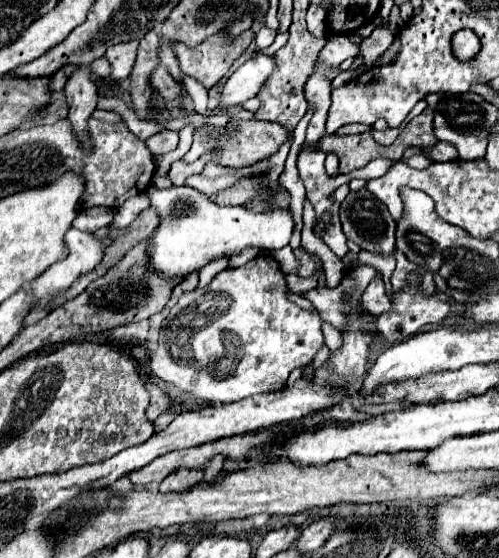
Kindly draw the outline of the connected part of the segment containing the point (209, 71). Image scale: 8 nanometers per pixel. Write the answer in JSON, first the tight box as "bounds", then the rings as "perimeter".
{"bounds":[175,31,253,89],"perimeter":[[[253,31],[241,33],[237,39],[227,41],[225,33],[207,37],[201,45],[189,49],[185,45],[175,45],[179,65],[185,75],[195,77],[207,89],[219,83],[219,79],[229,71],[233,61],[249,47],[253,41]]]}

